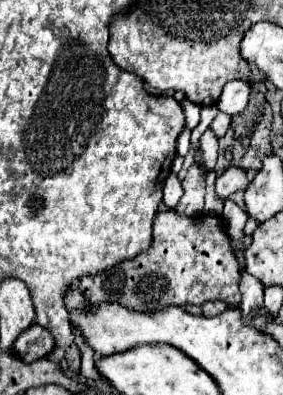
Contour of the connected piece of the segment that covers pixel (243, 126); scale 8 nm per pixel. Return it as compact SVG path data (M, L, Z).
M254 82L252 84L252 94L250 94L250 104L242 114L236 114L232 118L232 128L234 128L234 136L238 140L246 138L250 132L254 132L254 128L258 126L260 118L262 118L262 110L266 104L266 82Z

